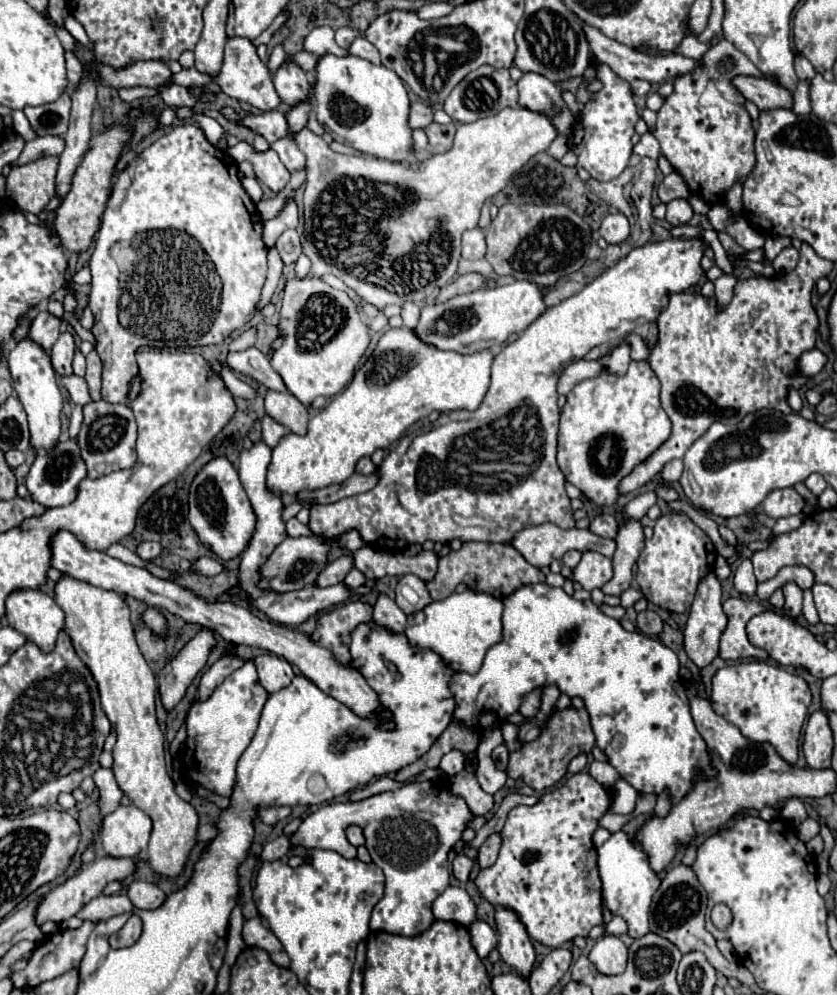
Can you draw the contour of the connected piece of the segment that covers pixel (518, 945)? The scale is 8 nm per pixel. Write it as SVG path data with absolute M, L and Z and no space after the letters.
M496 907L496 931L498 931L498 951L502 961L510 965L520 975L530 975L534 967L534 945L524 927L518 919L516 911L508 907Z

